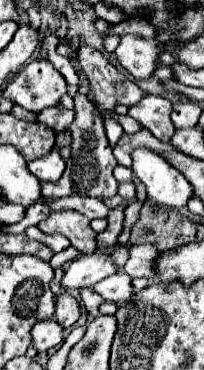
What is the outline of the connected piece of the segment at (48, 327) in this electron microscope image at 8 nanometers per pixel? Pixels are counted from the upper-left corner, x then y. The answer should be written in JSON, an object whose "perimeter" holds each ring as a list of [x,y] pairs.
{"perimeter":[[[54,319],[38,321],[32,327],[32,345],[38,351],[48,351],[60,343],[62,343],[62,327],[56,325]]]}

